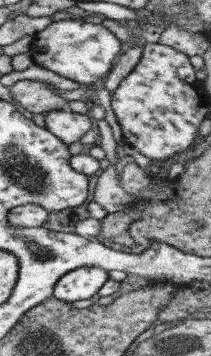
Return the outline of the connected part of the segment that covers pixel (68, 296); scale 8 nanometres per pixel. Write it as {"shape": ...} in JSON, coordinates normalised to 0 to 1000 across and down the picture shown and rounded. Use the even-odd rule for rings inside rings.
{"shape":[[[379,750],[308,767],[256,803],[246,834],[308,846],[389,846],[445,834],[517,787],[512,761],[469,750]]]}

